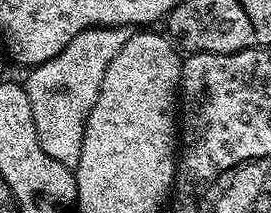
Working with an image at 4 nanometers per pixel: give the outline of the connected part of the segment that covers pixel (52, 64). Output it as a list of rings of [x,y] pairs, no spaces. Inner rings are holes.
[[[90,27],[72,37],[56,57],[31,70],[25,88],[28,101],[32,101],[32,121],[36,121],[40,149],[44,149],[52,161],[60,161],[60,165],[71,169],[78,166],[88,113],[92,113],[92,105],[96,105],[112,57],[120,53],[127,38],[127,32],[120,27]]]

